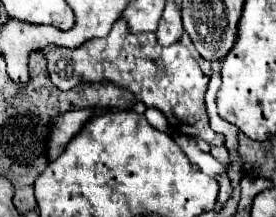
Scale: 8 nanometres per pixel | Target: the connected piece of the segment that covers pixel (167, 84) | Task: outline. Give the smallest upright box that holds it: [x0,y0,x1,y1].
[43,19,225,147]

